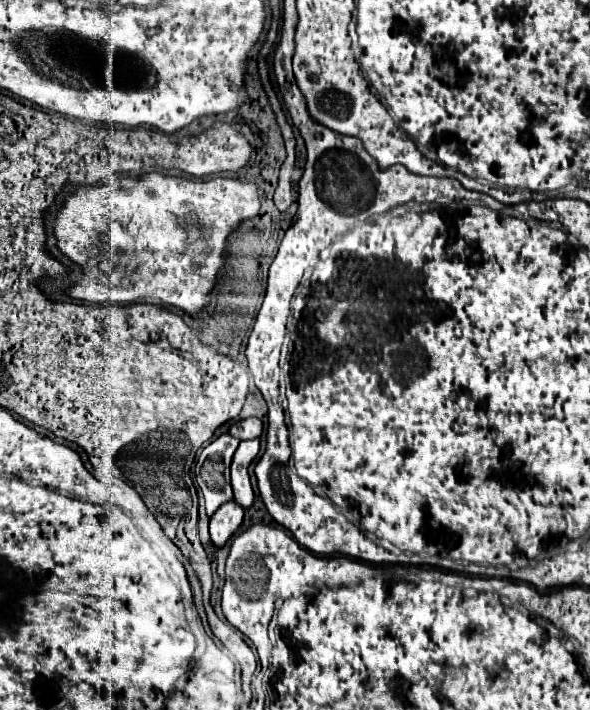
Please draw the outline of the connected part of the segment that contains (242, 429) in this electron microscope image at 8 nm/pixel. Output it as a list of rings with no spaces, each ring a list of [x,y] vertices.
[[[243,418],[243,420],[233,422],[229,428],[229,432],[239,440],[257,438],[257,436],[261,436],[261,430],[263,430],[263,424],[259,418]]]

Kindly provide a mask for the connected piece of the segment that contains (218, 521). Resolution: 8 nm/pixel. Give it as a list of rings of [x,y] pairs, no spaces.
[[[235,500],[221,504],[209,522],[211,542],[215,546],[223,546],[233,536],[233,532],[239,528],[241,522],[243,522],[243,508],[239,504],[235,504]]]

